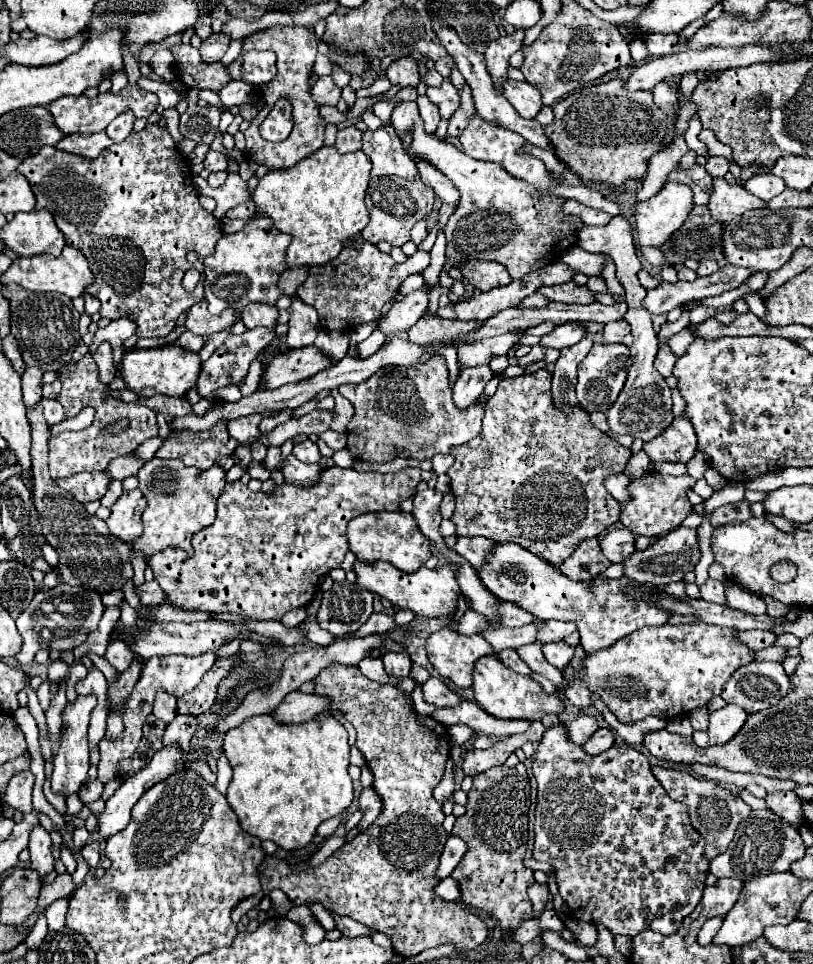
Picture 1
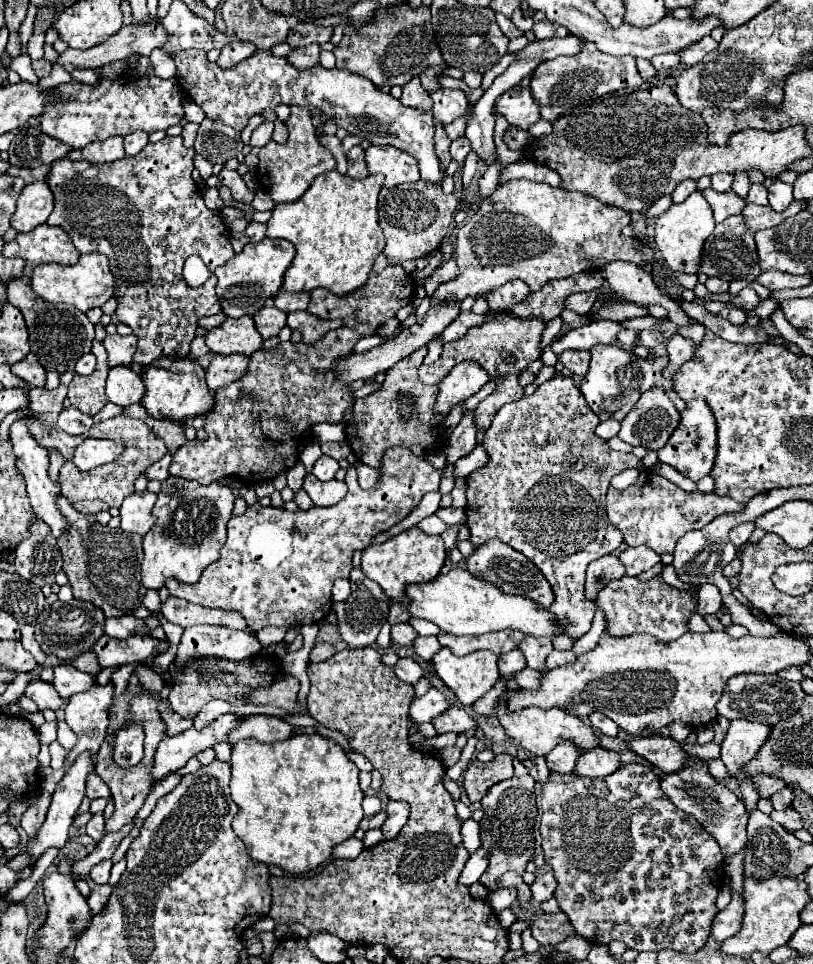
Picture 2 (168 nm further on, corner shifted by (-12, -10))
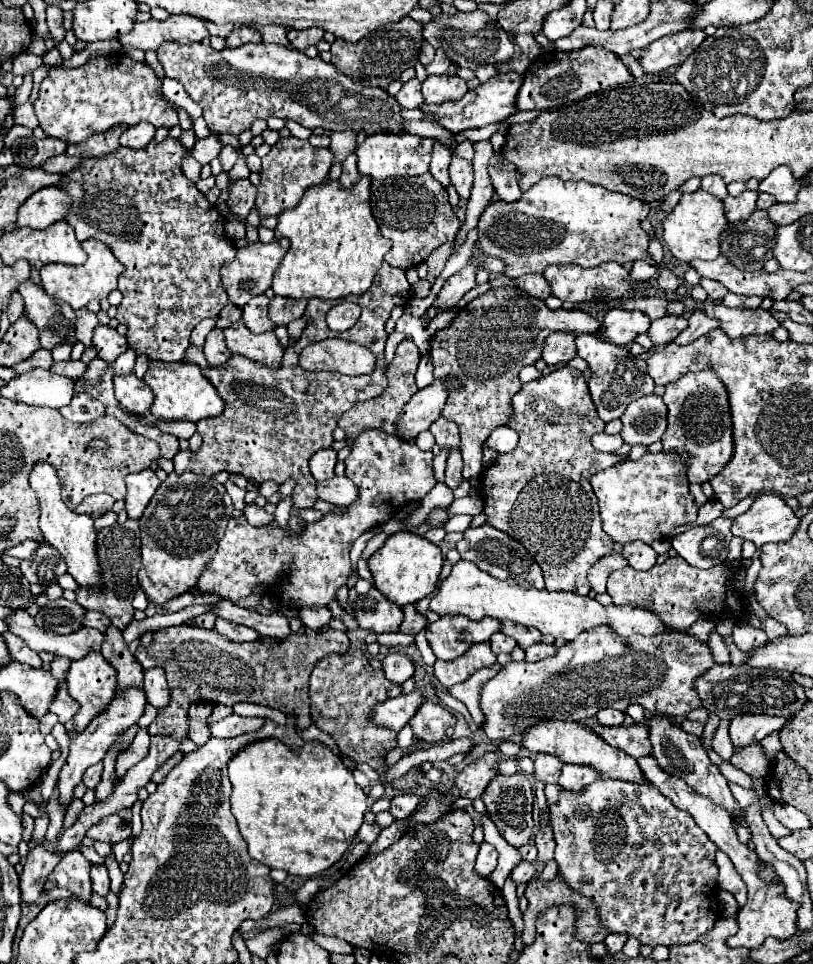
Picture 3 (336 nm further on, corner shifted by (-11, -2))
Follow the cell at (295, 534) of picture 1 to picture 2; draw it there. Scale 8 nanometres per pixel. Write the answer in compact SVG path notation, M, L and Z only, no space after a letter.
M404 447L388 449L380 471L382 471L382 477L378 485L364 491L358 485L356 469L350 467L350 471L346 473L348 495L338 505L332 505L332 507L310 507L308 511L302 511L302 509L286 511L278 507L262 507L260 503L248 505L246 513L232 515L232 519L228 521L228 539L222 547L220 559L204 569L196 585L188 585L178 579L168 579L166 581L168 593L202 607L236 611L246 619L248 627L254 631L260 631L264 627L302 627L306 623L322 621L330 613L332 583L334 579L342 575L344 577L350 575L354 551L370 545L370 541L378 533L402 521L428 491L438 491L440 471L434 469L424 457L416 457L410 449L404 449Z

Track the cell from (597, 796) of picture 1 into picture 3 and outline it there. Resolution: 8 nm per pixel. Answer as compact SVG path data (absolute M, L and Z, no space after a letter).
M597 779L579 795L561 791L559 785L545 785L545 795L551 807L559 873L571 887L575 887L575 891L599 903L603 925L611 933L627 933L651 947L671 947L693 943L715 925L719 913L717 847L703 831L699 831L699 825L685 811L673 807L673 803L659 795L659 791L653 791L651 783L635 787L633 783Z

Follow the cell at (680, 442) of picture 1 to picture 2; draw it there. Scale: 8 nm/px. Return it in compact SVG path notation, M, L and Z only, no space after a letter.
M700 399L688 403L686 411L680 413L680 425L668 439L666 447L658 451L658 461L672 465L682 475L690 477L692 481L700 481L704 475L712 471L714 457L716 457L716 421L712 419L712 411L708 411L708 405Z

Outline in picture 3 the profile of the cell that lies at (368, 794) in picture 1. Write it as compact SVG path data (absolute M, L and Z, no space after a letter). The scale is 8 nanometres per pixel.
M401 793L401 795L393 797L389 811L395 819L407 819L421 801L423 801L423 797L417 793Z

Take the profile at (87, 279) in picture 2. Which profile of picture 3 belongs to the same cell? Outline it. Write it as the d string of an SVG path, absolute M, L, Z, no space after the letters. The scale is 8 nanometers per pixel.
M87 239L83 241L83 249L87 253L87 261L83 265L51 263L41 269L41 287L47 291L47 295L69 303L73 309L81 309L93 299L105 299L113 289L117 289L117 277L125 271L125 267L115 259L103 241Z

